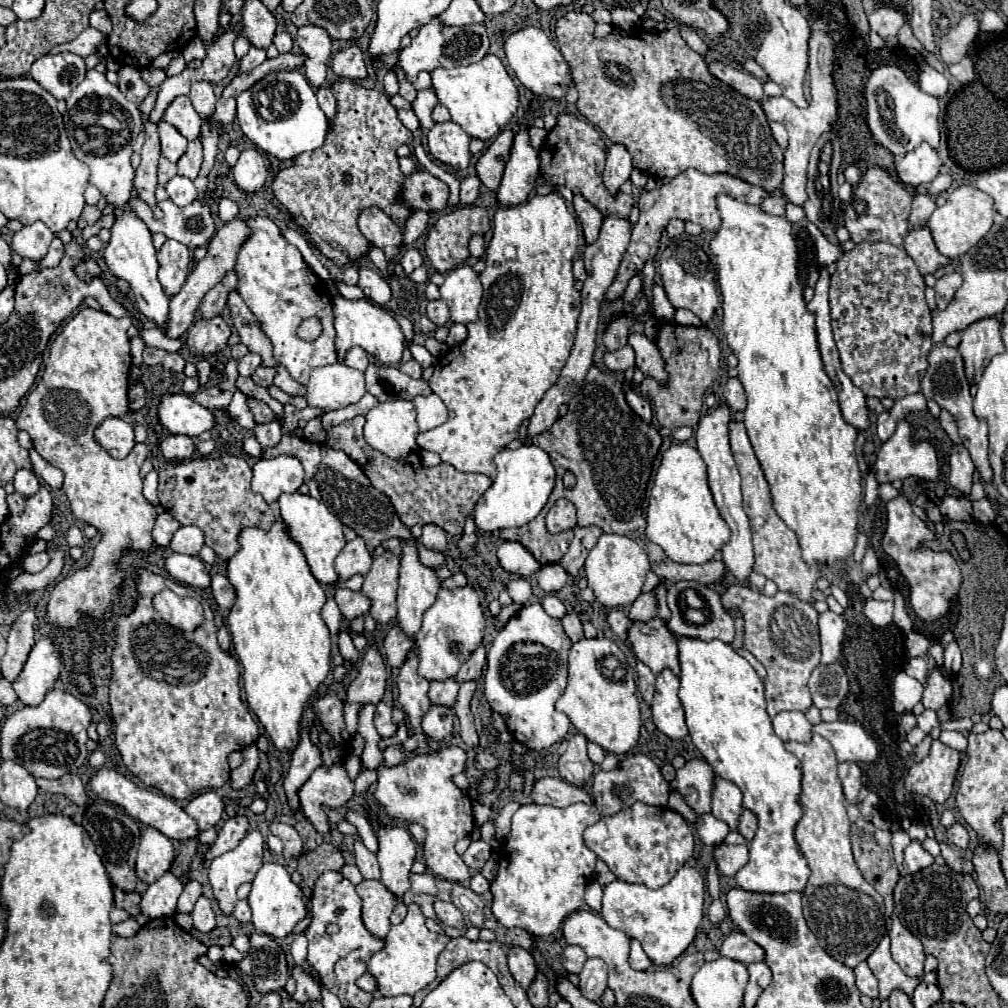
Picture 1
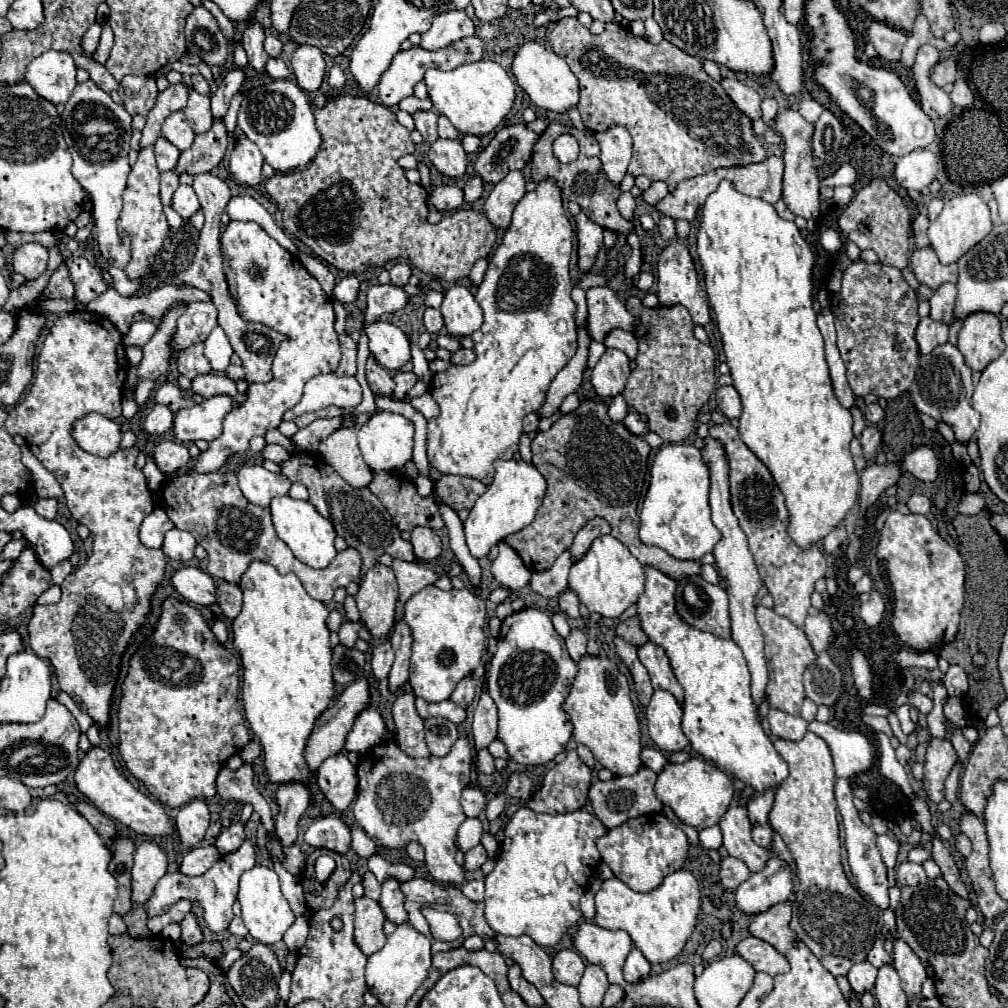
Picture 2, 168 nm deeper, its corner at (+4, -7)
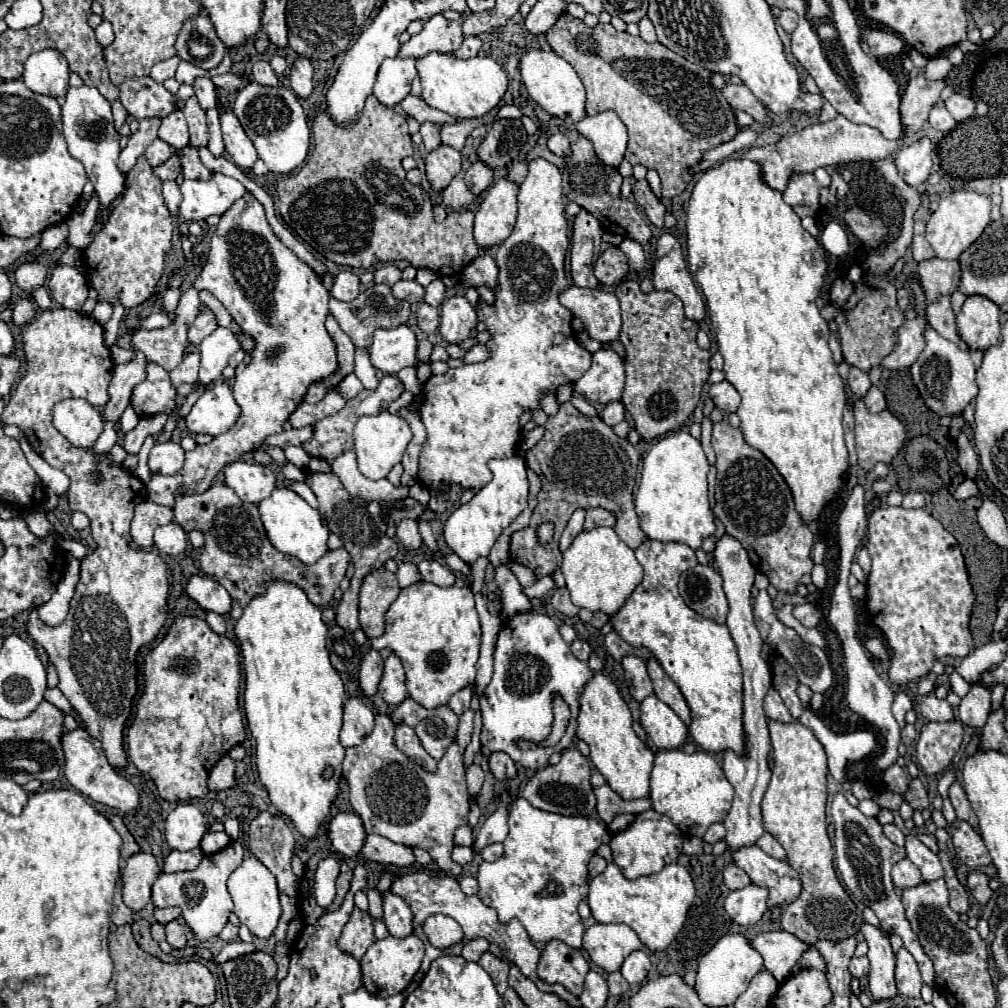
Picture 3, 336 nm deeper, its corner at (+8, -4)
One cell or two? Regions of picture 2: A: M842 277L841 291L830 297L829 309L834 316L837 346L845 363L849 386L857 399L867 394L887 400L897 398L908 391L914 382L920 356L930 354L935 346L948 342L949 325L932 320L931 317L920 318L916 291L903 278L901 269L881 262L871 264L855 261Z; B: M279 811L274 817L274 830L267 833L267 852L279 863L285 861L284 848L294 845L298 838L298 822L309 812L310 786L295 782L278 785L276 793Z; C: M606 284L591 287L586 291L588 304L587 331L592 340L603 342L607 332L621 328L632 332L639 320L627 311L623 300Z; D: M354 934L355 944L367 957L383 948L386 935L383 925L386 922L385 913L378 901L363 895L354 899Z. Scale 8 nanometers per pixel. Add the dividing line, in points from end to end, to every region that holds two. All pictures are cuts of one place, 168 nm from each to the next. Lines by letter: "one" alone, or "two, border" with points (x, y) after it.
A: two, border (920, 318), (914, 329), (914, 341), (920, 355)
B: one
C: one
D: one

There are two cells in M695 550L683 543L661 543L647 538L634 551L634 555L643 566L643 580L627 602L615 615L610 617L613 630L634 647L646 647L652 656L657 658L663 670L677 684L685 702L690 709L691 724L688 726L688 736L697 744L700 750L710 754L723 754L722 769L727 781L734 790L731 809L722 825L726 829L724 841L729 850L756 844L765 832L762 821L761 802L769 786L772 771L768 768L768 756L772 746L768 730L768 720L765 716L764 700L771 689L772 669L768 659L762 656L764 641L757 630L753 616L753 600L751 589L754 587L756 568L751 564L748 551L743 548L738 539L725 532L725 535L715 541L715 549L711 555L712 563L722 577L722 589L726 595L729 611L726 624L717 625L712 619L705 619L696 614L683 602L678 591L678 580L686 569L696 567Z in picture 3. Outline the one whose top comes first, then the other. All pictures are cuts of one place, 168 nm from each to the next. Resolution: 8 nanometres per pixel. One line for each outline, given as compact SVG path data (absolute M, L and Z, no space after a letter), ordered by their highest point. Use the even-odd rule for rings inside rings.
M725 532L725 535L715 541L715 549L711 559L722 577L722 589L729 606L726 624L731 638L737 646L742 668L743 725L746 736L746 752L742 756L737 756L734 751L724 751L721 765L727 781L731 783L734 790L731 809L722 823L726 829L724 841L726 841L729 850L735 850L735 848L744 845L756 844L756 839L759 839L765 832L761 802L772 775L772 771L768 768L768 756L771 755L772 746L763 705L767 692L772 686L772 669L768 659L762 656L765 644L759 630L757 630L753 616L751 589L754 587L756 568L751 564L748 551L743 548L738 539Z
M647 538L634 551L637 561L643 566L643 580L631 593L625 605L610 617L610 621L613 630L617 631L624 641L634 647L649 649L665 673L677 684L690 709L689 739L706 753L724 754L724 751L734 751L735 755L742 756L746 752L746 736L743 725L742 668L737 646L731 638L727 624L717 625L712 619L705 619L696 614L696 611L692 611L683 602L678 591L678 580L681 573L698 564L695 552L683 543L661 543Z

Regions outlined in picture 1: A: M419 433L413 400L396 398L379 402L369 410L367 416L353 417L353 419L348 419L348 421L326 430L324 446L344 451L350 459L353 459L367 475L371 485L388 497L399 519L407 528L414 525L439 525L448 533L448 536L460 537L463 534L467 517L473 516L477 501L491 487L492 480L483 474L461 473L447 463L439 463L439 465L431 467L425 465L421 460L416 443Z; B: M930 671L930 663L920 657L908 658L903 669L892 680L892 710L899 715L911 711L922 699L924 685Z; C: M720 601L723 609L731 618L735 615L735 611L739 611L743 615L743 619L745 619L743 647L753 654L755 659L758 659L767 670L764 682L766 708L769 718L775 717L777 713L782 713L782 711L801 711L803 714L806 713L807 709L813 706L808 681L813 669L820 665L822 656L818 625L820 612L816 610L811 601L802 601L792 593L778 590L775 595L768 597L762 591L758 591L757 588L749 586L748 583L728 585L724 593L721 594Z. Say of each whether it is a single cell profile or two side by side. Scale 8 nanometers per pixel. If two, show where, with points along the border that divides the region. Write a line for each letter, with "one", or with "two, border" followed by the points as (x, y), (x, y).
A: two, border (366, 416), (363, 437), (376, 450), (391, 458), (418, 451)
B: two, border (903, 668), (913, 677), (923, 685)
C: one

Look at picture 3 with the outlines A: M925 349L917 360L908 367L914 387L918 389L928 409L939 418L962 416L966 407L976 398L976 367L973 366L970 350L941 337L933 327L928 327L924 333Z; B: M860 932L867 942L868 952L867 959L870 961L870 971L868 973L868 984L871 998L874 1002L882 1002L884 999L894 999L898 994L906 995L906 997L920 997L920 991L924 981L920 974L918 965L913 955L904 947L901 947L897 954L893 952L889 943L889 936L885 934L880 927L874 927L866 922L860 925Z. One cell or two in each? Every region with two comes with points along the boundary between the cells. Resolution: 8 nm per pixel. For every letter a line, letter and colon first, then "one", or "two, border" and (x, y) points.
A: one
B: two, border (896, 954), (893, 975), (898, 993)

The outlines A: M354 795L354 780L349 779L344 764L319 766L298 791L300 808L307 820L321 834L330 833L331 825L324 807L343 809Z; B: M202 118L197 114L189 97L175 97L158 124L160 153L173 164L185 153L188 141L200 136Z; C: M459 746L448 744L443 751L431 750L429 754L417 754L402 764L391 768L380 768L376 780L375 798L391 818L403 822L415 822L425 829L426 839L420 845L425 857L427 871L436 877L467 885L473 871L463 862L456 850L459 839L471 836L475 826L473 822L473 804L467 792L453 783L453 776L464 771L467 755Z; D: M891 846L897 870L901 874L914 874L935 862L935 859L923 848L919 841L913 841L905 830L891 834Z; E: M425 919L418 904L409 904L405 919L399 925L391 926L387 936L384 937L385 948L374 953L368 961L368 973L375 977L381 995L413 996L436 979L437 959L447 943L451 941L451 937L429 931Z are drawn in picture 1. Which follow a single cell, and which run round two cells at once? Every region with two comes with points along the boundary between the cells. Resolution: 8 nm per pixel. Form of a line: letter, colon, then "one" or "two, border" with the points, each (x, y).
A: one
B: two, border (161, 120), (172, 124), (188, 140)
C: one
D: two, border (912, 840), (902, 851), (901, 868), (903, 873)
E: one

